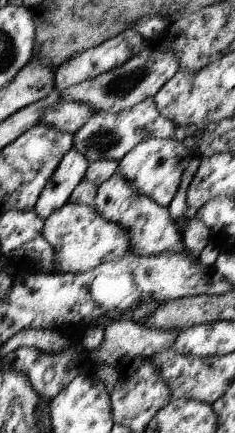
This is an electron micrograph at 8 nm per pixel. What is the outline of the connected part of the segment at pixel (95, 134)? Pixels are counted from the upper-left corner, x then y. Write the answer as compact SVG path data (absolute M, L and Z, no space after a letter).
M153 98L144 99L133 107L117 113L95 112L72 135L73 145L89 163L97 160L119 161L138 143L149 138L175 138L176 125L164 118Z

